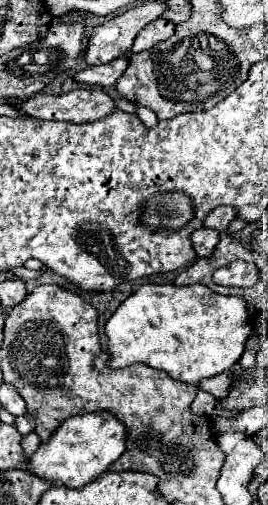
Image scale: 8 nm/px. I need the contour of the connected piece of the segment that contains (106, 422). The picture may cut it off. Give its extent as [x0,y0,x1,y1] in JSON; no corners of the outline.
[25,413,125,489]

